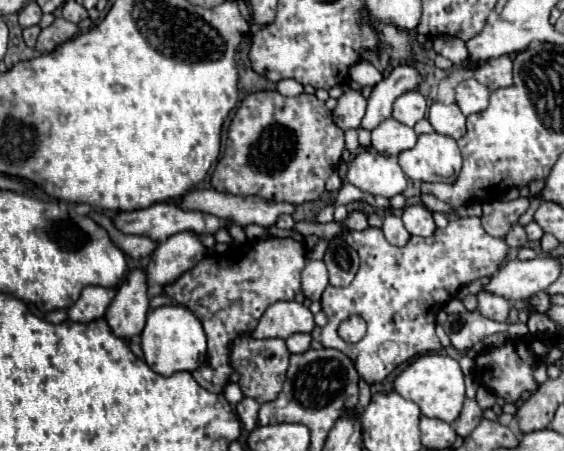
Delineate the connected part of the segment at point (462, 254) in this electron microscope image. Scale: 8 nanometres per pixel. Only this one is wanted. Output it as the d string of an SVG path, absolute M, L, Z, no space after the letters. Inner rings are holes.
M454 218L444 230L436 230L432 238L422 238L422 236L412 236L406 246L398 248L392 246L380 228L366 228L366 230L348 230L342 232L342 238L350 248L354 248L360 256L360 268L352 280L350 286L346 288L336 288L328 286L322 294L322 310L328 316L328 324L324 328L314 328L312 338L322 342L326 348L336 348L344 352L356 366L358 374L368 382L382 382L396 366L402 362L422 354L422 352L438 352L440 340L436 338L436 322L428 322L428 314L436 314L450 298L458 294L458 290L474 280L480 278L492 278L492 272L498 272L500 264L506 260L508 246L504 238L492 238L486 234L486 230L480 224L480 218ZM358 314L368 322L368 332L358 344L348 344L344 340L338 340L338 324L346 320L348 316Z

